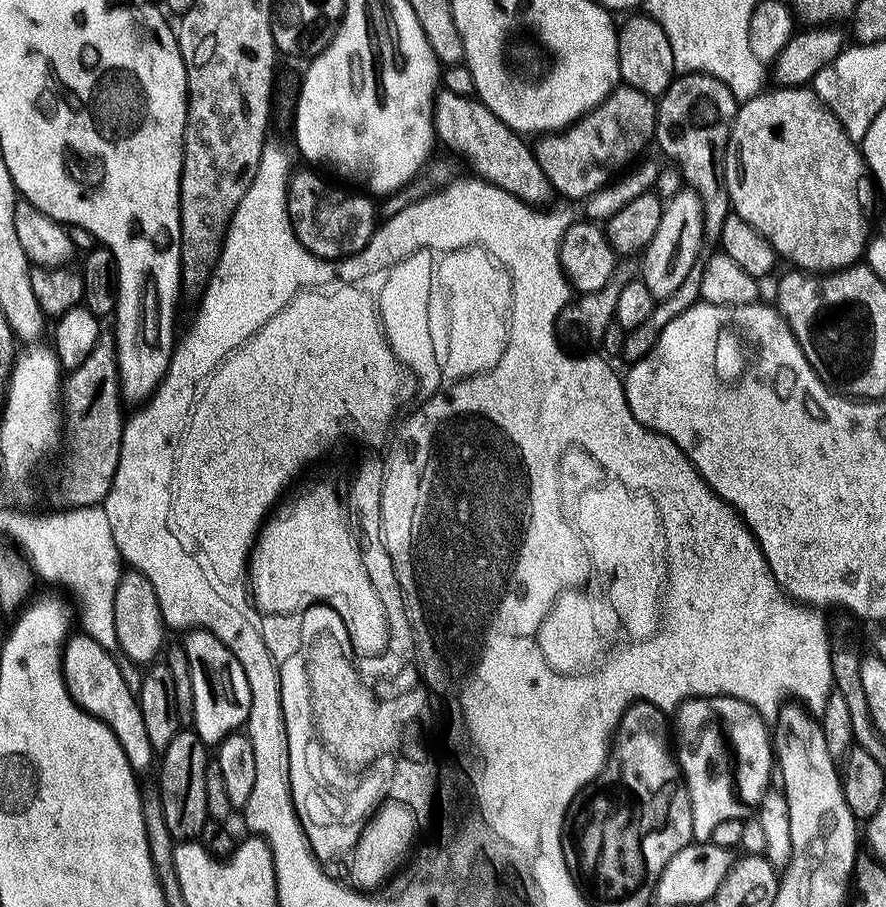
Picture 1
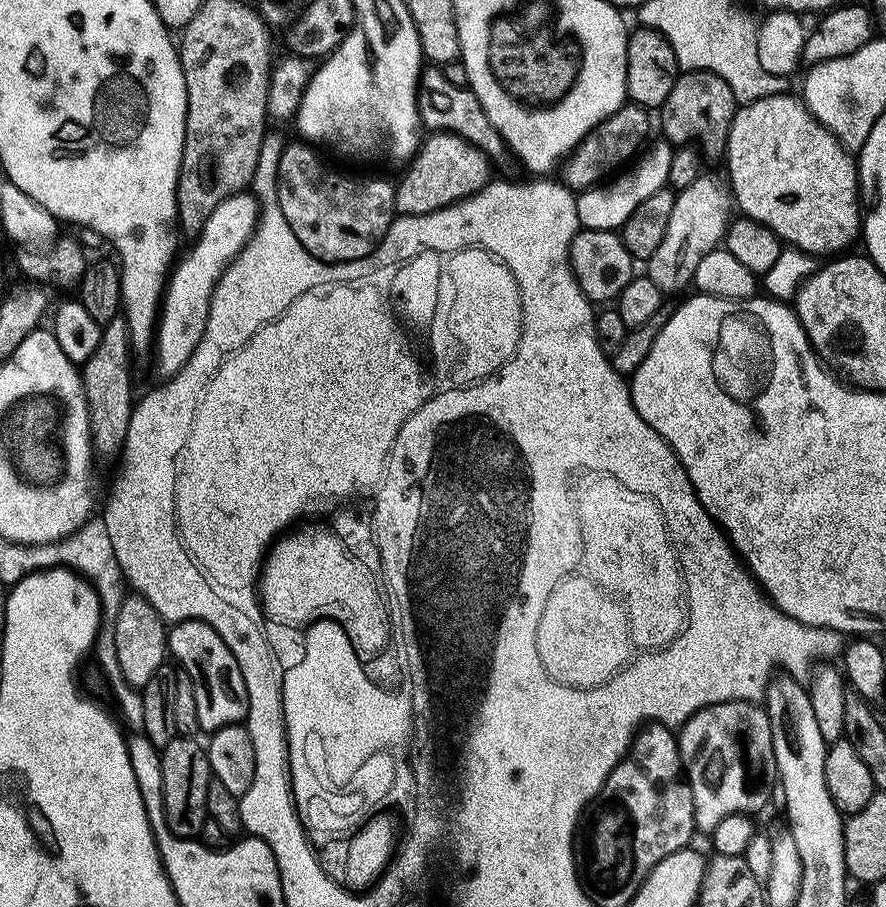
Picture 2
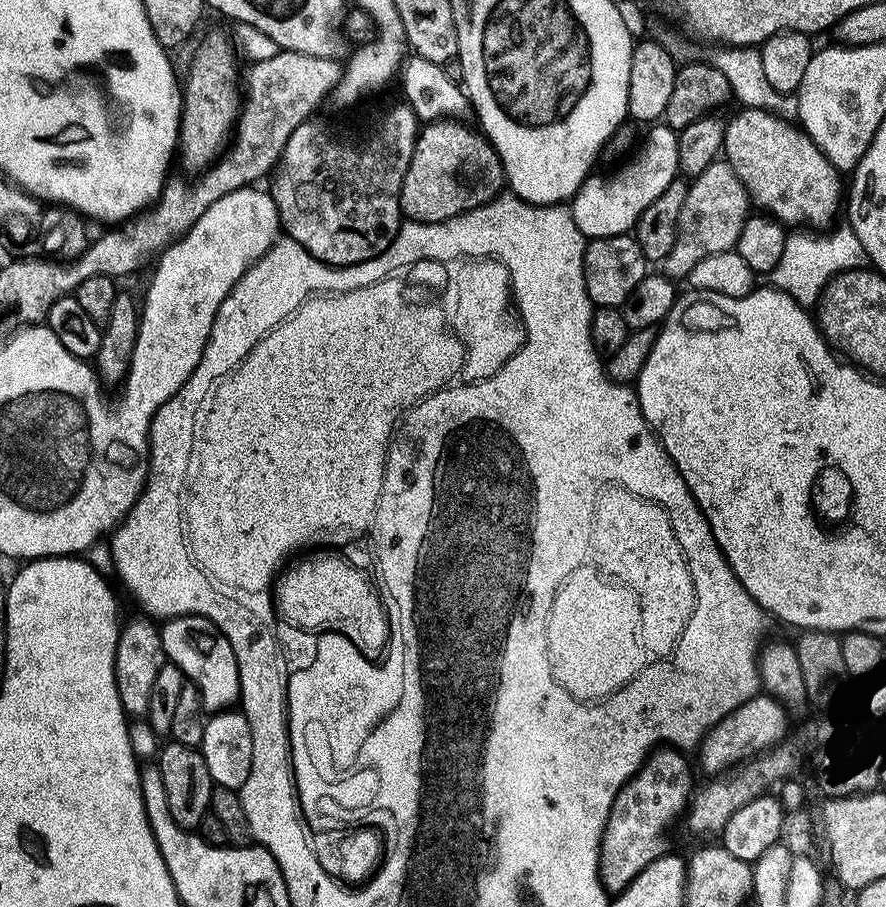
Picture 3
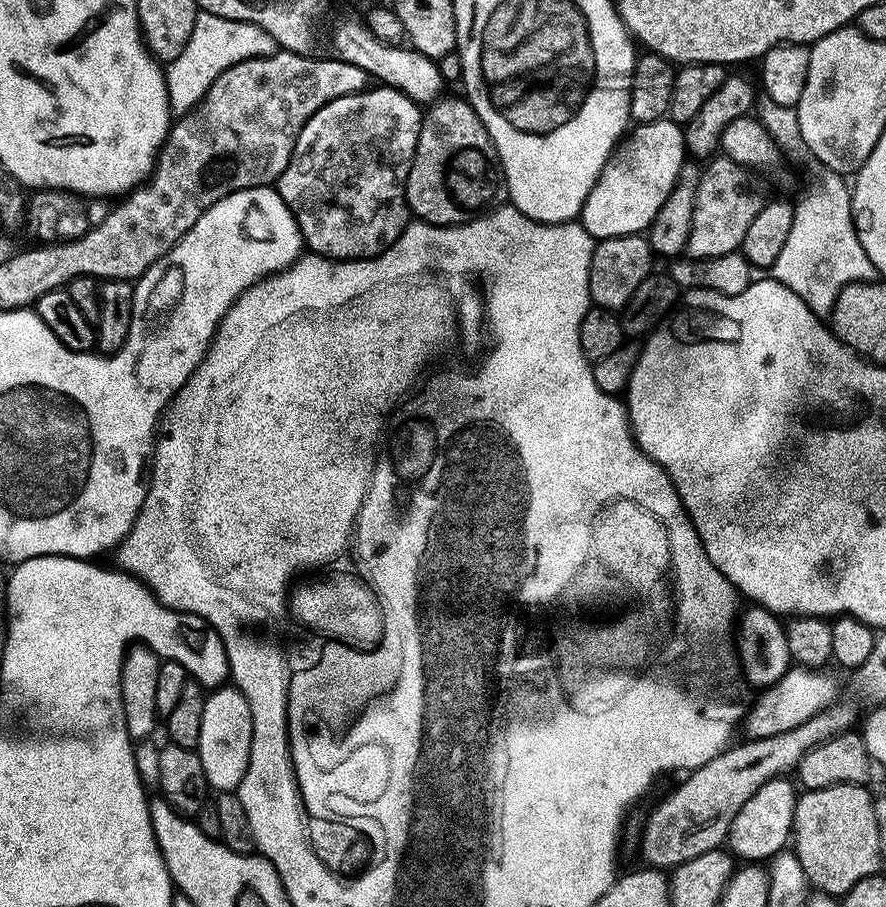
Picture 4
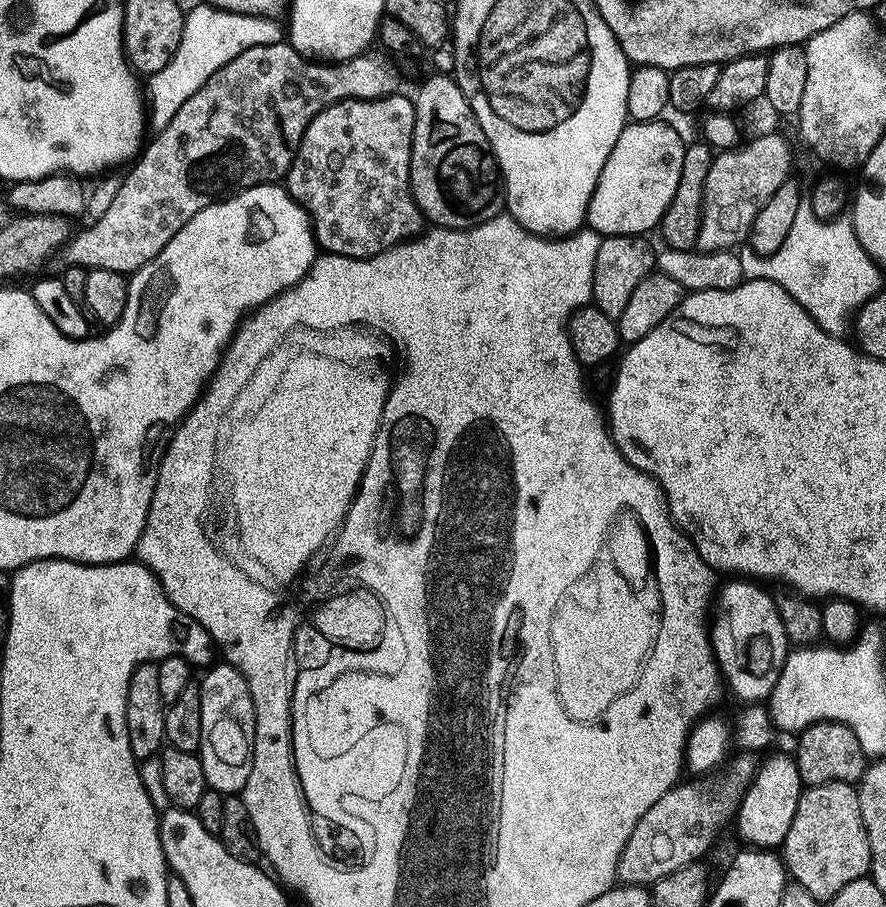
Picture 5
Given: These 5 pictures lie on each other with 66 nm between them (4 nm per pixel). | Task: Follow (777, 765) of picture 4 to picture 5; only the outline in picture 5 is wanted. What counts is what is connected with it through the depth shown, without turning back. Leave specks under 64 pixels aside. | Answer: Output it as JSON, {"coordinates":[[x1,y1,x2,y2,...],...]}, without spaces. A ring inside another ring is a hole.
{"coordinates":[[748,752,734,756,727,761,723,771,716,774,721,776,701,779,704,780,701,784,677,783,676,787,662,794,642,818,638,818,638,826,634,826,634,834,630,834,618,858,616,880,621,885,651,886,666,878,666,874,674,874,674,870,682,870,688,864,705,859,703,856,715,842,716,835,727,824,729,827,733,823,740,799,756,777,758,760]]}

